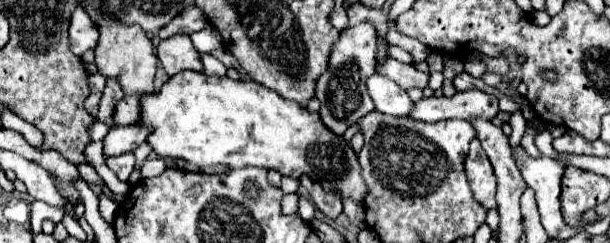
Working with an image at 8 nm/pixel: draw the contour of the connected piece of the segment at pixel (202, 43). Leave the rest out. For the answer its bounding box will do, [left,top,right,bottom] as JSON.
[191,27,223,53]

